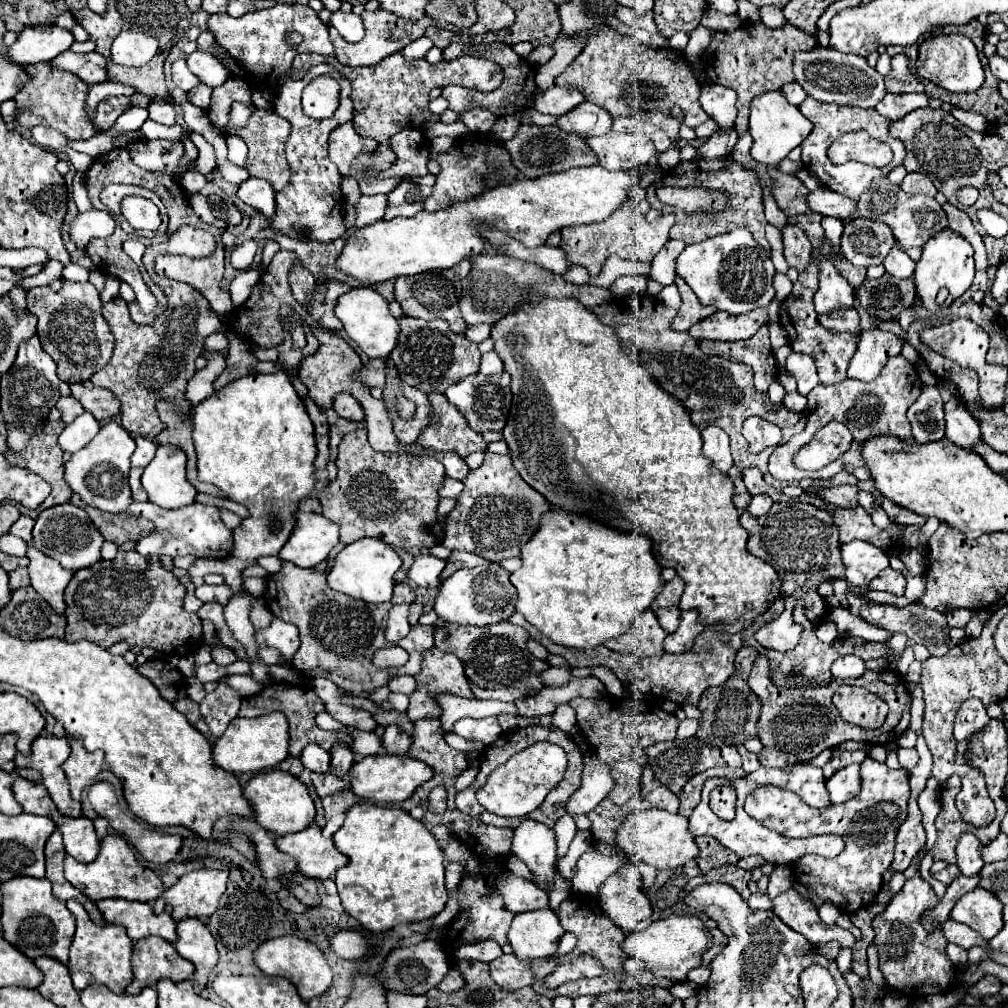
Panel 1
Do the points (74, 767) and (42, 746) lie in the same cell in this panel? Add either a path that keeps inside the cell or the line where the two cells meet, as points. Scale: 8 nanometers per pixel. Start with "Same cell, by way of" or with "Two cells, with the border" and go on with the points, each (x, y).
Two cells, with the border (68, 738), (71, 754), (63, 763), (63, 771), (70, 785), (71, 797), (75, 801), (81, 802)

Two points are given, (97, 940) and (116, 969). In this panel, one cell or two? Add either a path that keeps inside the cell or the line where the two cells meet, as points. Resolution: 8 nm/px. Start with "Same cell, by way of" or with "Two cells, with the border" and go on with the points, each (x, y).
Same cell, by way of (108, 957)

